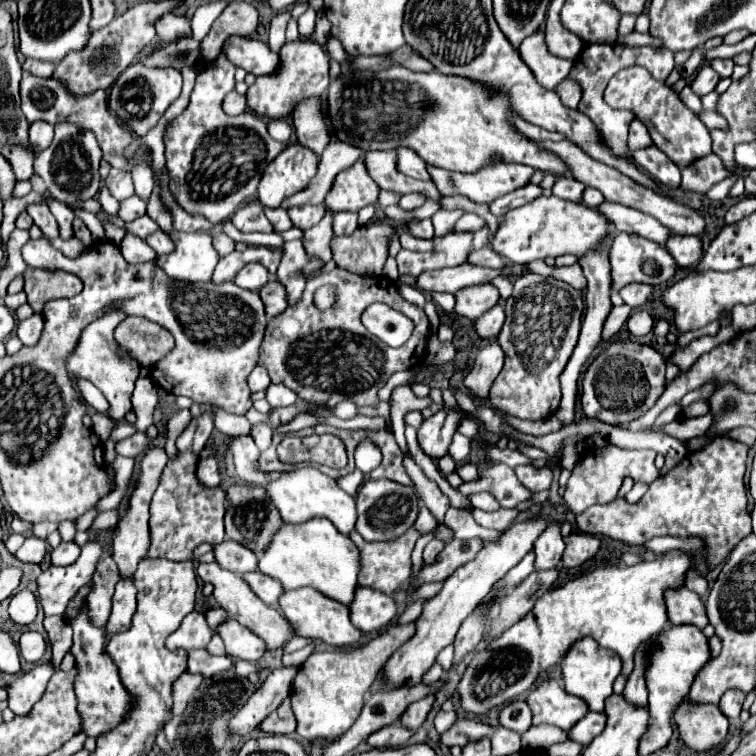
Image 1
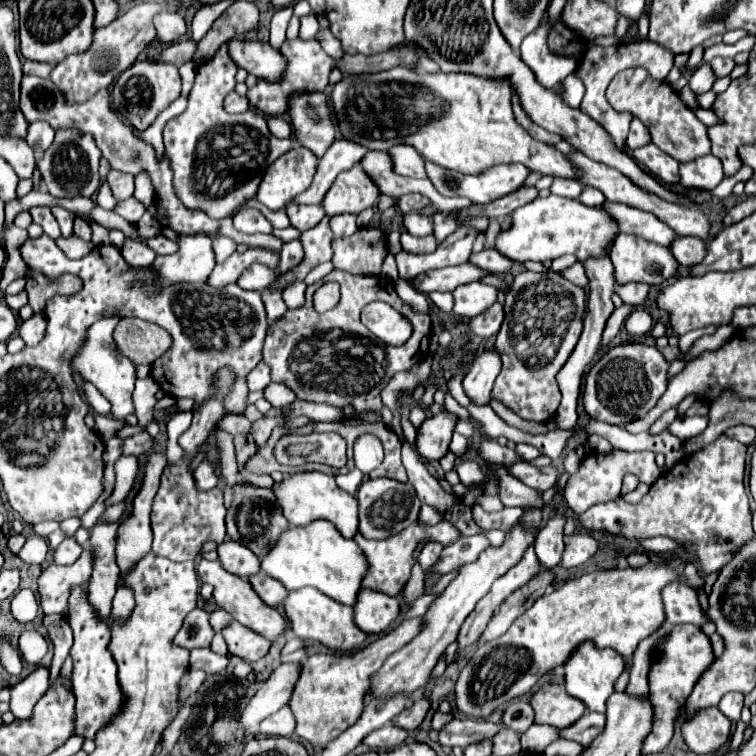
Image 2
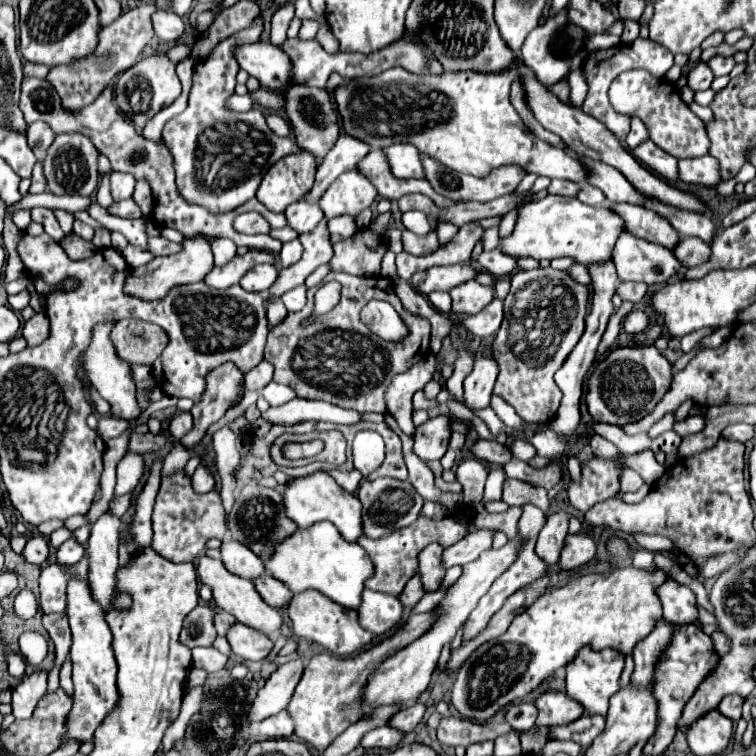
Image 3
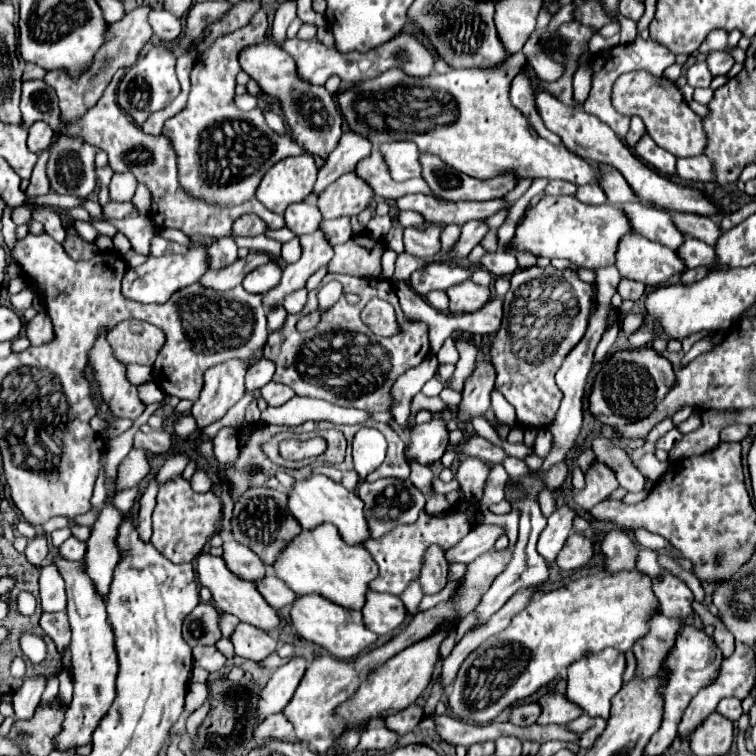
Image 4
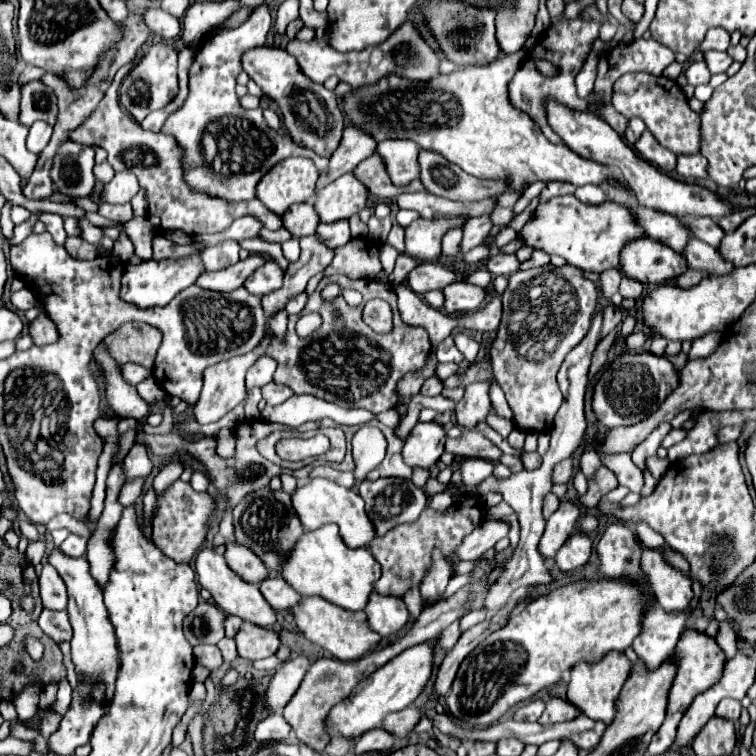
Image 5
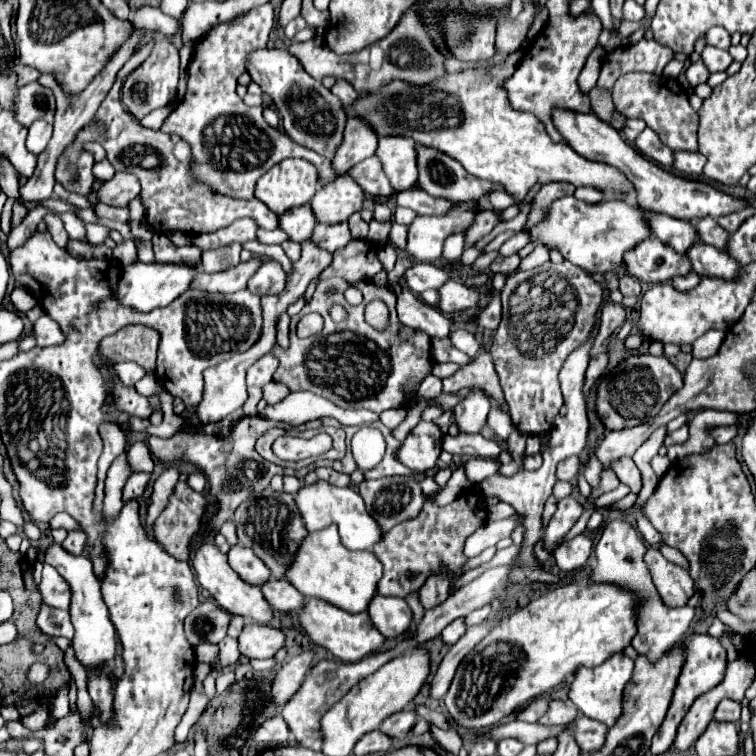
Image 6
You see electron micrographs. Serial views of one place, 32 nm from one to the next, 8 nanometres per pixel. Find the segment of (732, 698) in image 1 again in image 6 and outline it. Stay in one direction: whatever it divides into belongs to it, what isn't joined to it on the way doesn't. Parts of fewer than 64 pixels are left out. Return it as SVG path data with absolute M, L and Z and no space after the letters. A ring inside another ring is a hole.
M722 700L714 712L714 720L718 722L736 722L740 718L740 702Z

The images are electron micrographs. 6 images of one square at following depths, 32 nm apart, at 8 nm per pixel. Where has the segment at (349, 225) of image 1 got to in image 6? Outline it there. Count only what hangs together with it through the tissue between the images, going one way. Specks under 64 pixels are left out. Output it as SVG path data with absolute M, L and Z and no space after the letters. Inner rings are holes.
M340 222L340 224L316 224L312 238L310 238L316 246L324 246L324 250L328 250L330 254L336 252L336 248L344 248L344 244L348 244L352 240L350 230L348 230L348 222Z

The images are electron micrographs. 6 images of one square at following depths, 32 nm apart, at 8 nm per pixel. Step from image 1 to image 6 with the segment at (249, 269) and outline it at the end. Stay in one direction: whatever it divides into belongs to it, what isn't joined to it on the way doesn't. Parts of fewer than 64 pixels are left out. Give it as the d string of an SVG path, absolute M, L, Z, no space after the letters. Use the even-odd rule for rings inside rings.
M266 260L258 272L250 278L248 282L248 290L252 294L258 296L268 296L268 294L280 294L286 286L286 278L288 274L282 270L282 266L278 262Z

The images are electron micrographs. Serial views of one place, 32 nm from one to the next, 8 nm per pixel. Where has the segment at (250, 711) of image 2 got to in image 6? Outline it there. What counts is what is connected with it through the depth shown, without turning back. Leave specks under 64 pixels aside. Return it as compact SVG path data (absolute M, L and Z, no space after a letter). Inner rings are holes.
M304 650L302 654L294 656L292 660L284 662L284 666L276 672L274 684L272 684L272 698L276 704L286 704L290 700L290 696L294 696L300 688L300 684L304 682L306 672L312 668L314 664L314 650Z

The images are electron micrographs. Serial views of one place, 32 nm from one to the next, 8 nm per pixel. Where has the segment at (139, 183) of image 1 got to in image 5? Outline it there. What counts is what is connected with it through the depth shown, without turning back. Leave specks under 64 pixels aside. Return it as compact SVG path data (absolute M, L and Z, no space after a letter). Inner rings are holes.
M140 190L140 192L134 196L134 200L132 200L130 204L132 204L132 212L134 212L134 216L146 216L146 208L148 208L148 204L146 204L146 198L144 198L144 190Z

